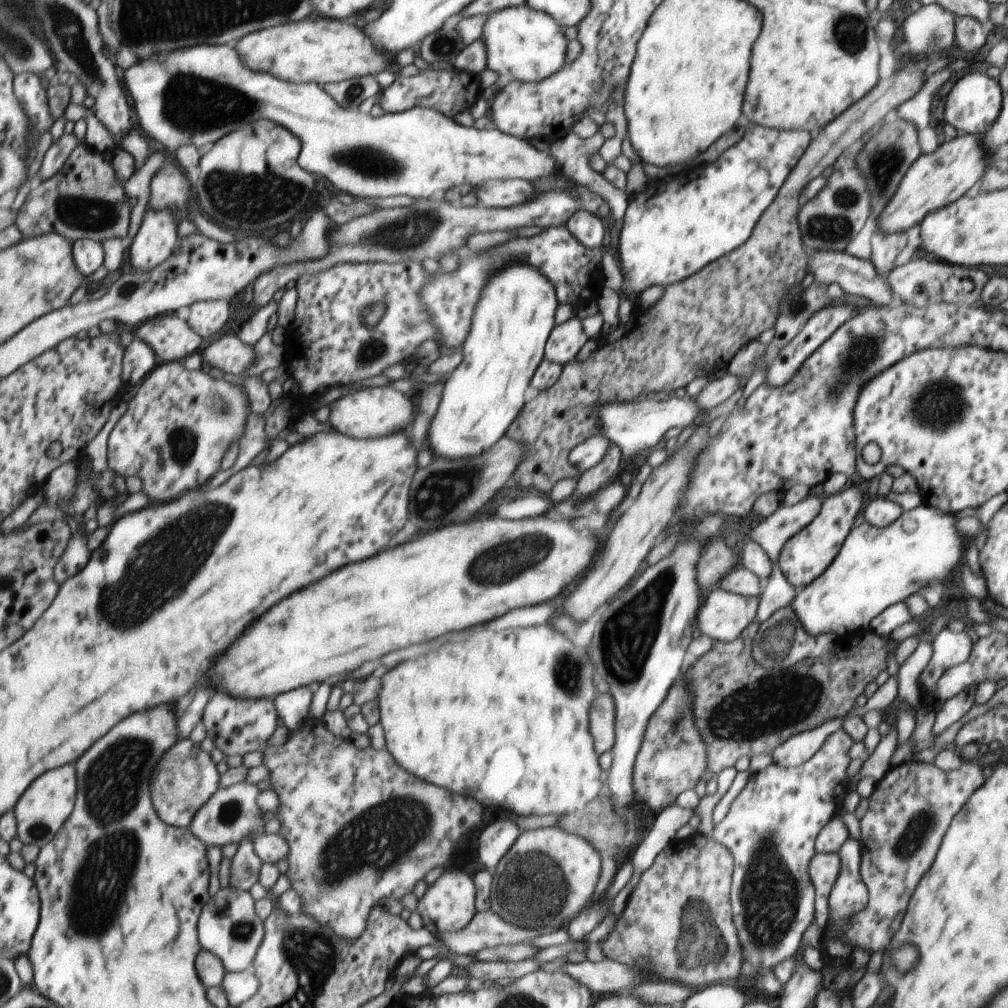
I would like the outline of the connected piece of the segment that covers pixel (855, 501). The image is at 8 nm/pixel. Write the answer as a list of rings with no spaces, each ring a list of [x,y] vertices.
[[[858,485],[851,486],[828,496],[821,504],[816,518],[789,538],[782,547],[778,562],[782,574],[794,588],[801,590],[810,586],[812,581],[818,579],[838,558],[843,543],[847,540],[846,536],[851,532],[850,528],[854,526],[854,520],[858,520],[856,516],[862,508],[862,492],[858,488],[860,488]]]

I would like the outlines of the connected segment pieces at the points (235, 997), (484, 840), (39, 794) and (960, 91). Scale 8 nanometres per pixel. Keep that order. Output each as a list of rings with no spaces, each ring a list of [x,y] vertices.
[[[256,968],[244,972],[228,972],[222,982],[231,1004],[242,1006],[250,998],[254,998],[260,987],[260,978],[256,976]]]
[[[498,820],[490,826],[486,826],[479,833],[480,862],[493,871],[498,862],[516,842],[522,830],[512,820]]]
[[[68,764],[64,768],[52,770],[44,774],[40,780],[36,780],[36,784],[32,784],[32,788],[24,794],[24,800],[20,800],[16,808],[19,838],[23,844],[38,846],[40,849],[49,845],[68,820],[71,820],[78,804],[78,790],[80,790],[80,778],[76,764]]]
[[[974,72],[963,76],[950,90],[945,104],[945,122],[956,128],[959,134],[974,134],[974,136],[986,134],[988,120],[996,118],[1003,106],[1003,92],[1000,92],[1000,86],[996,80],[992,80],[986,74]]]

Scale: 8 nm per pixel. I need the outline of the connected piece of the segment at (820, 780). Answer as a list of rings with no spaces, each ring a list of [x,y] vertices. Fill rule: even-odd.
[[[844,730],[830,734],[818,752],[798,768],[782,768],[772,763],[756,774],[752,774],[747,784],[731,803],[728,814],[713,828],[711,838],[728,848],[734,859],[730,904],[734,926],[738,930],[738,940],[743,944],[744,958],[748,960],[747,973],[743,985],[757,986],[760,993],[758,972],[773,970],[782,960],[792,958],[798,952],[802,936],[814,918],[814,887],[808,864],[814,856],[814,840],[831,822],[836,814],[838,798],[840,804],[846,798],[846,768],[848,768],[848,748],[852,737]]]

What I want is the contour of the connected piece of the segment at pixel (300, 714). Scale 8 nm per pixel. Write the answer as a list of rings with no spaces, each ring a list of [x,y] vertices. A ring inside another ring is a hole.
[[[302,686],[275,699],[279,715],[291,732],[300,730],[310,720],[316,694],[311,686]]]

